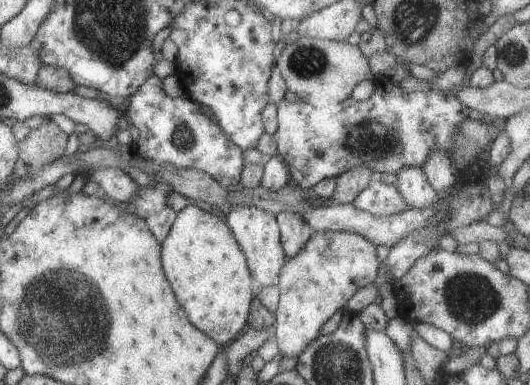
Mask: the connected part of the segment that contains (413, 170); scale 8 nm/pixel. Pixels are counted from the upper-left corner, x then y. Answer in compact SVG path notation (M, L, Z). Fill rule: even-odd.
M402 167L396 174L396 186L409 208L426 209L439 201L440 196L428 183L422 167Z

